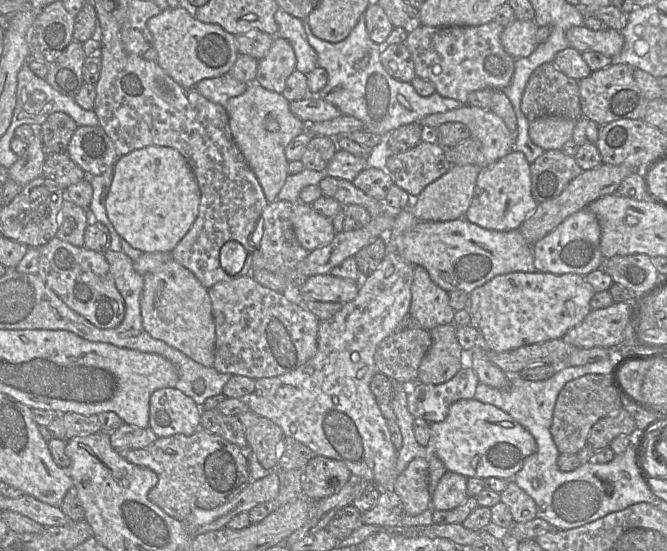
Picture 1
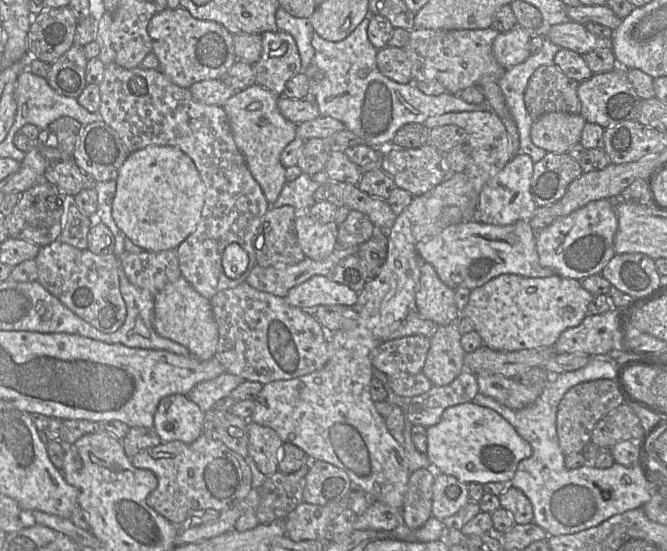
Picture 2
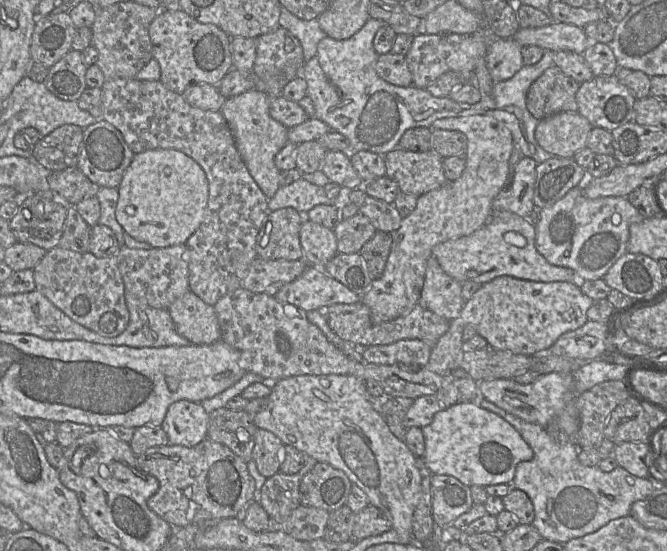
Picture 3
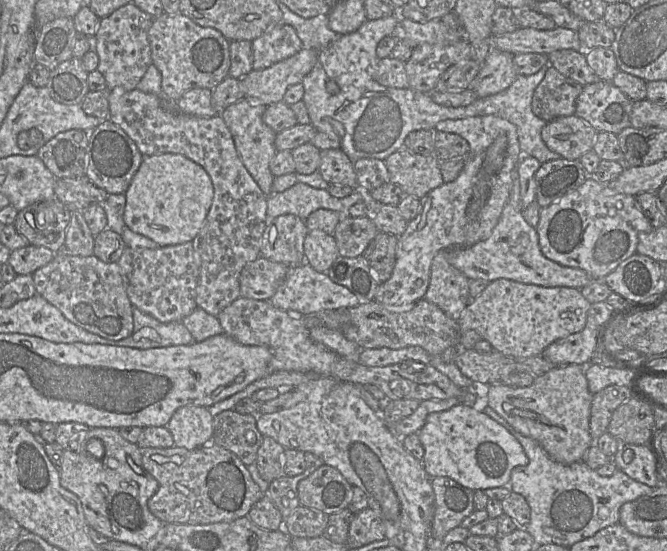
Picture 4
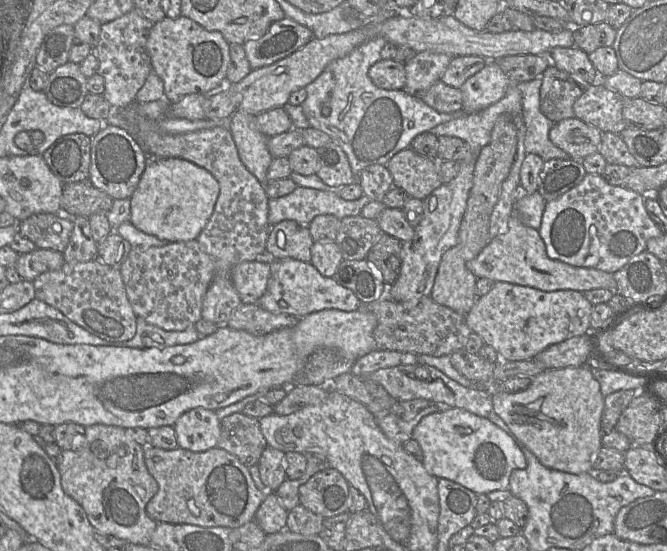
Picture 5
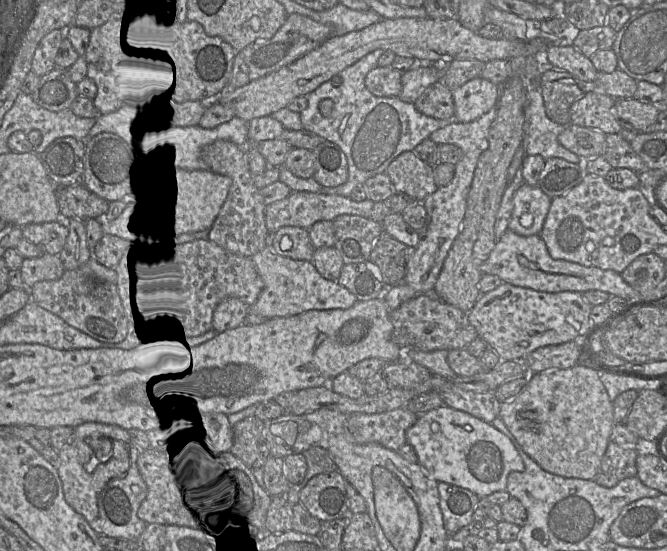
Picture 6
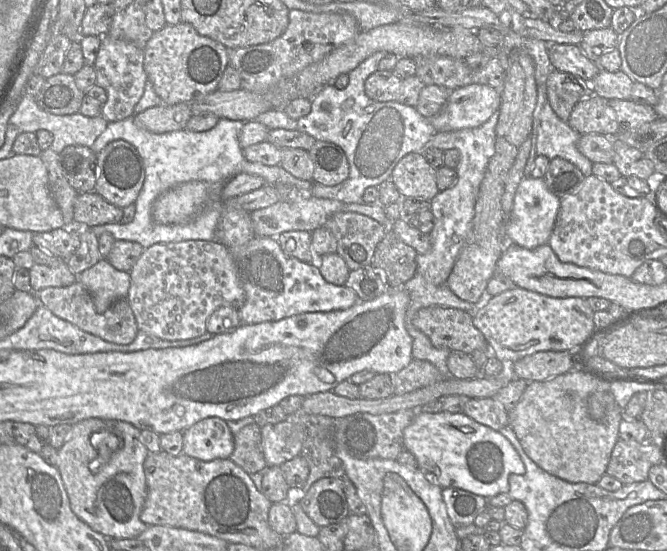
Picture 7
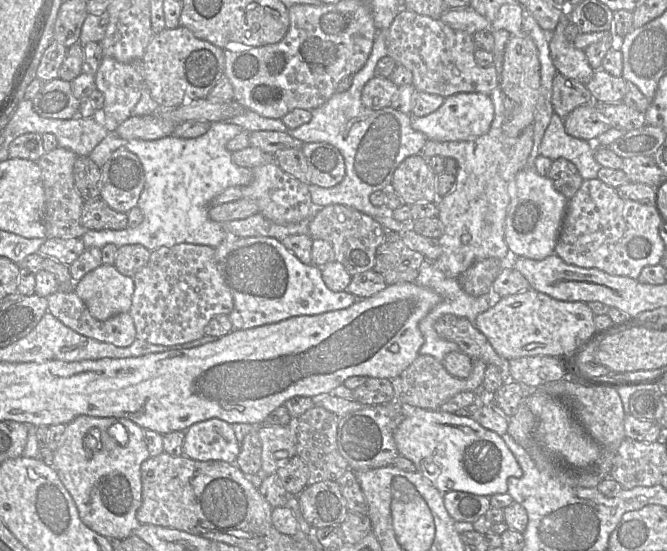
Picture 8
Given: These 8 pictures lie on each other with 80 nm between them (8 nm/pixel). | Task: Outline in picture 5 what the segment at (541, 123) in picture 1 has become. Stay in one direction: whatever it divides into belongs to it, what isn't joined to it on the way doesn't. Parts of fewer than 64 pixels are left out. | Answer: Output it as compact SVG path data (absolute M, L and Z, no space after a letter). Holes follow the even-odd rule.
M572 117L554 123L549 139L572 160L582 160L599 151L602 133L596 127Z

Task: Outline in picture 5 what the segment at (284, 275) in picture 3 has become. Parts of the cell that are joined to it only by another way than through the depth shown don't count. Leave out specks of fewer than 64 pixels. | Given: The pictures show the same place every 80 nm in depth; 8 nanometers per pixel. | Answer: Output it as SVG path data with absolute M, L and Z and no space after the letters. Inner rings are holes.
M267 255L255 261L237 264L231 271L232 281L241 303L257 303L265 293L270 277L270 264Z

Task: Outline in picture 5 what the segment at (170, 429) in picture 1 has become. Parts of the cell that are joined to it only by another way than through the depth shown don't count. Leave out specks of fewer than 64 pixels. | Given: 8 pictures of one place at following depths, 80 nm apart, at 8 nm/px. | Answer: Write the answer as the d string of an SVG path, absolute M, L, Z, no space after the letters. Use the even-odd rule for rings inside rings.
M193 408L183 413L173 425L178 447L192 452L204 452L217 447L220 421L215 411Z

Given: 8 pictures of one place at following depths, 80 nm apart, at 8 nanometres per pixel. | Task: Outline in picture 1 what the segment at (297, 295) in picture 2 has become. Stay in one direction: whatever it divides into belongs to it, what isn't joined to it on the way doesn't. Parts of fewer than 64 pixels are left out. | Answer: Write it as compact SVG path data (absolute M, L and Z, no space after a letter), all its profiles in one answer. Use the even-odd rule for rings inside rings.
M328 274L312 275L299 288L300 303L306 300L320 302L350 302L359 293L358 282Z

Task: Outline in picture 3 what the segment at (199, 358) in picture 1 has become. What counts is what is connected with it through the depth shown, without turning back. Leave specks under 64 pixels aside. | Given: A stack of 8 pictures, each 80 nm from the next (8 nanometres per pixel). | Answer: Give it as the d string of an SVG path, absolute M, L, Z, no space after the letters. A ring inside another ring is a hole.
M191 290L176 299L168 312L175 324L177 332L193 345L209 345L221 339L221 329L214 307L206 304Z

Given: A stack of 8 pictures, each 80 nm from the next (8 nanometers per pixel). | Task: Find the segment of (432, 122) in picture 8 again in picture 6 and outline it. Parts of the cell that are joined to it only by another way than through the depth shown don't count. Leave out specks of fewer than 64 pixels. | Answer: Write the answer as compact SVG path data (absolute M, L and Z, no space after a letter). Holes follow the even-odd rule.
M478 76L453 90L454 119L471 122L497 106L501 86Z

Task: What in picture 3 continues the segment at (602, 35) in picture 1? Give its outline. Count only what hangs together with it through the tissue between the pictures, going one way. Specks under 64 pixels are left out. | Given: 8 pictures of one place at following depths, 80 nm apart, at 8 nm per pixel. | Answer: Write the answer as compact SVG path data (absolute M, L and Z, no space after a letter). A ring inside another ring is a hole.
M552 22L540 28L519 28L512 38L522 47L539 46L553 52L571 51L577 54L583 54L591 43L599 43L591 42L583 28L563 22Z

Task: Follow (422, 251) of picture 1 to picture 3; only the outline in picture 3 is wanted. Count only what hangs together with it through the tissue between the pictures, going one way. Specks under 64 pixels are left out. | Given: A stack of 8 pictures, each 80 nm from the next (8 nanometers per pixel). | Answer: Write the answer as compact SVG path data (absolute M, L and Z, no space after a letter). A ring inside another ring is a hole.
M509 211L494 213L490 220L468 236L451 239L432 248L434 257L443 271L454 280L464 283L473 281L484 285L500 276L510 276L534 282L578 282L574 270L550 264L536 249L536 226L530 219L525 219Z

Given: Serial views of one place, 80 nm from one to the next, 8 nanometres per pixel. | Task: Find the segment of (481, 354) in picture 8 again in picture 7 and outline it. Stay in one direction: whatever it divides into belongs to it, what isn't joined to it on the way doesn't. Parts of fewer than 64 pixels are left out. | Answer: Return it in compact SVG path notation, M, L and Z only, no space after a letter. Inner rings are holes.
M440 306L421 308L413 319L413 325L424 333L437 348L461 351L469 355L475 350L488 349L488 343L483 334L473 325L472 316L463 310Z

